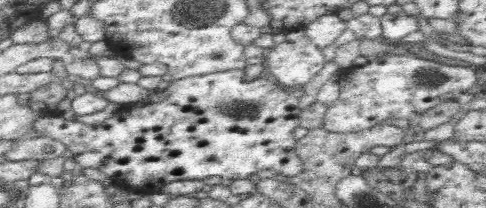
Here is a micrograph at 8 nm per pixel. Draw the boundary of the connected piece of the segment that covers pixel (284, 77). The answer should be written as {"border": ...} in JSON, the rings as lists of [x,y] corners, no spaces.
{"border":[[[303,29],[287,32],[286,35],[286,41],[266,51],[263,58],[267,60],[270,73],[273,73],[271,79],[278,85],[305,85],[323,69],[326,63],[324,55]]]}

